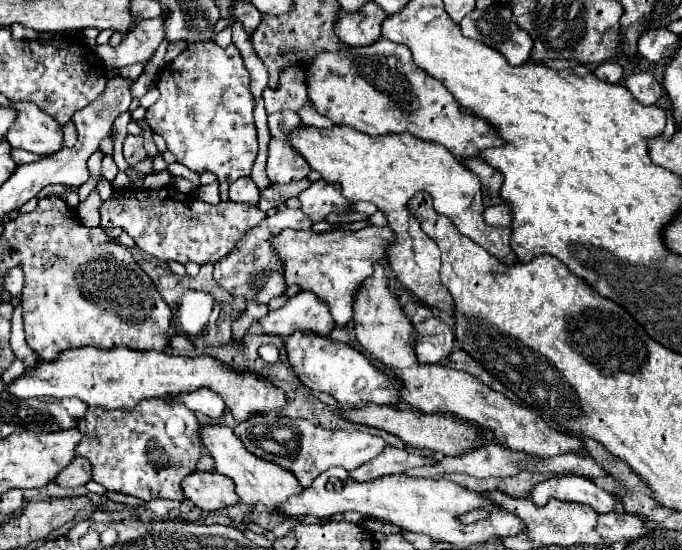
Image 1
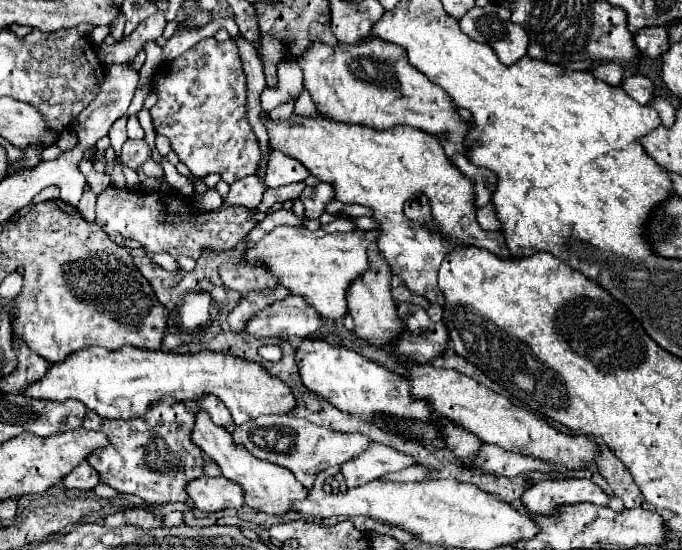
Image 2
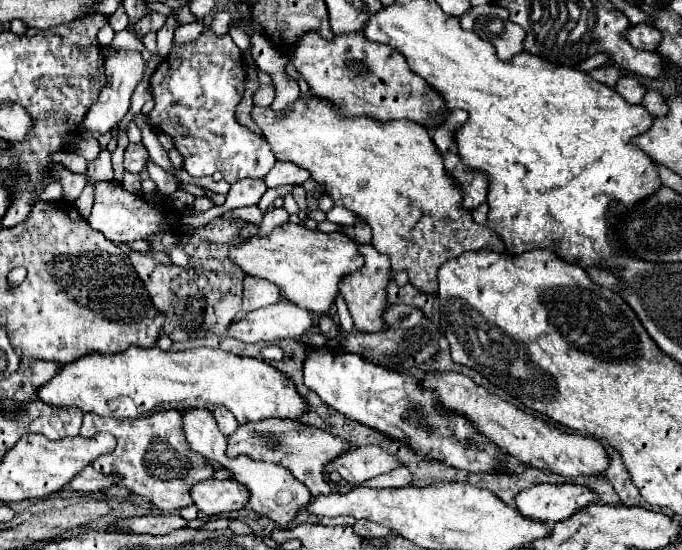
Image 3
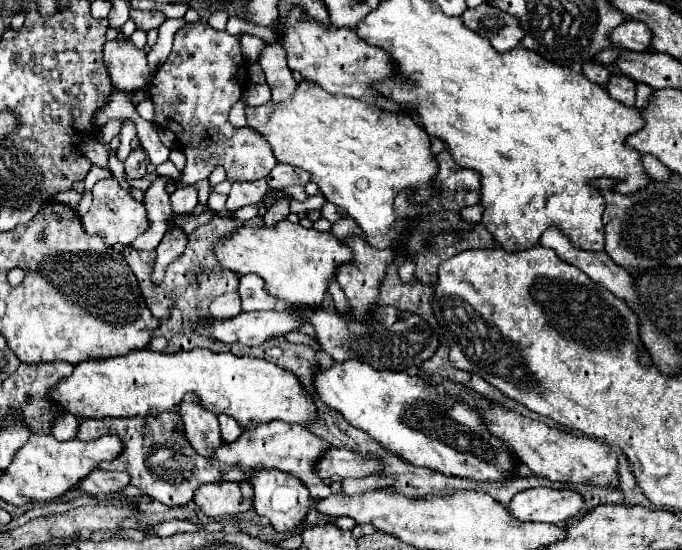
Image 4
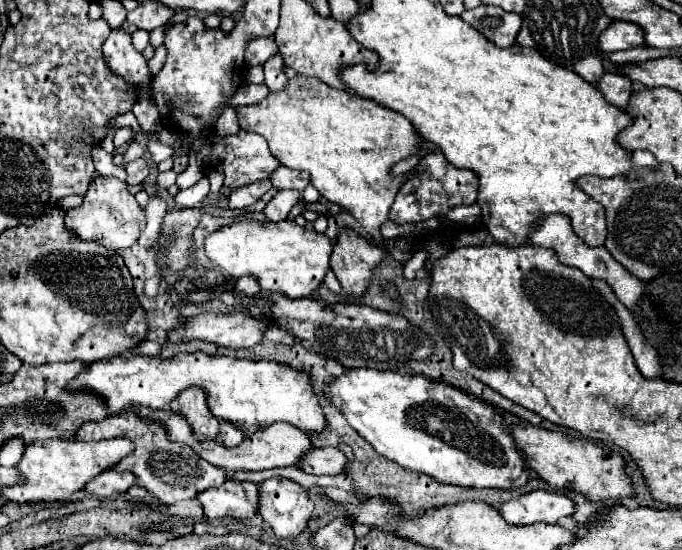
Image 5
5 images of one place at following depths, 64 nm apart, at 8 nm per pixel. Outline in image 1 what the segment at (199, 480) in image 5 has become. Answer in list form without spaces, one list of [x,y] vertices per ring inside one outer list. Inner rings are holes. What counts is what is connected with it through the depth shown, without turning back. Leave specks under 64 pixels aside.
[[[144,400],[132,412],[104,412],[88,408],[78,424],[84,440],[78,452],[90,460],[94,480],[112,492],[132,494],[144,502],[152,498],[184,500],[180,482],[196,470],[202,454],[198,420],[192,410],[174,400]]]

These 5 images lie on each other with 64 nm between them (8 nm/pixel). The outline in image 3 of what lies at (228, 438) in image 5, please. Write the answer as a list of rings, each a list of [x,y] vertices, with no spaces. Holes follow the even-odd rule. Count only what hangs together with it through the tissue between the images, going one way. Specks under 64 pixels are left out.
[[[218,406],[218,408],[212,410],[212,412],[214,412],[214,418],[216,418],[222,434],[224,434],[224,436],[232,436],[232,432],[238,428],[238,422],[236,422],[236,418],[232,416],[232,412],[228,412],[228,410],[222,408],[222,406]]]

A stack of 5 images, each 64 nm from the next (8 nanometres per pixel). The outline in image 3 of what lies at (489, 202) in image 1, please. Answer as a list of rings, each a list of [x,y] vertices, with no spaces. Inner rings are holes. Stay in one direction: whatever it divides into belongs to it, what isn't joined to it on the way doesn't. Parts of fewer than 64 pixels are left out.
[[[452,152],[442,154],[442,158],[444,158],[444,170],[452,176],[452,180],[464,192],[464,200],[462,200],[464,210],[472,210],[472,208],[480,206],[486,200],[486,192],[488,192],[486,174],[480,170],[472,170],[468,166],[464,166],[460,162],[460,158]]]

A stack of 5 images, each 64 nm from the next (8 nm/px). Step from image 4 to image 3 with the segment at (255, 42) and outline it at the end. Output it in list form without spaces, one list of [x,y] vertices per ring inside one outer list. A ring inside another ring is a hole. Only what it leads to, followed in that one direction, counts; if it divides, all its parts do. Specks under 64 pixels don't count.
[[[230,28],[230,36],[232,36],[232,40],[242,48],[242,52],[246,54],[246,56],[250,56],[248,52],[250,52],[250,40],[248,40],[248,34],[244,32],[244,30],[240,30],[240,28]]]

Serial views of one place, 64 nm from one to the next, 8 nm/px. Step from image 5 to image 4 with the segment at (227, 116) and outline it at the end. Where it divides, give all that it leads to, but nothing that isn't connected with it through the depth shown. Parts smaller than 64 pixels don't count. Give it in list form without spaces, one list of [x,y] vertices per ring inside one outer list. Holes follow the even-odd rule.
[[[236,102],[234,108],[230,108],[230,118],[232,118],[232,126],[236,128],[242,128],[246,124],[246,114],[244,114],[244,104],[242,102]]]

